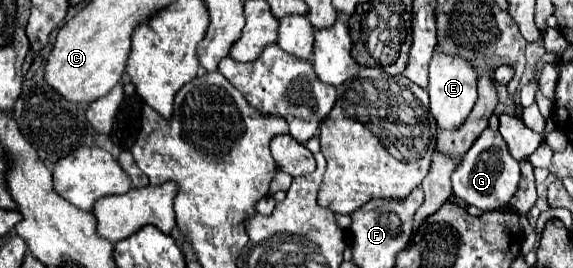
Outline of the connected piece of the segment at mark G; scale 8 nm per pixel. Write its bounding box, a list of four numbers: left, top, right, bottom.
[452,129,520,211]

